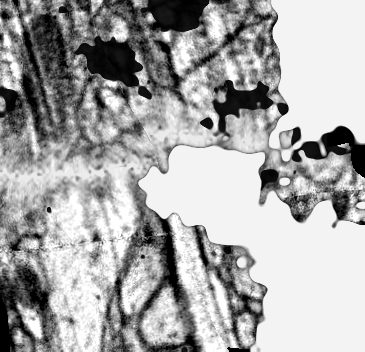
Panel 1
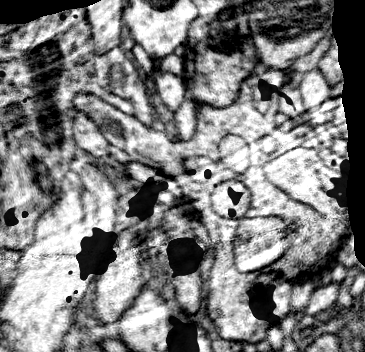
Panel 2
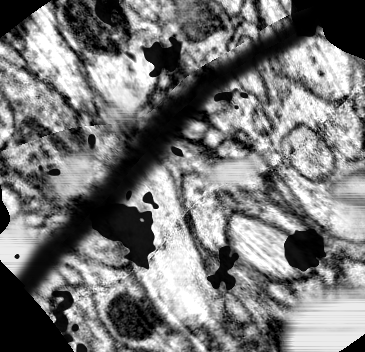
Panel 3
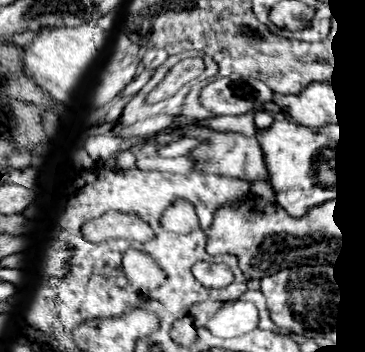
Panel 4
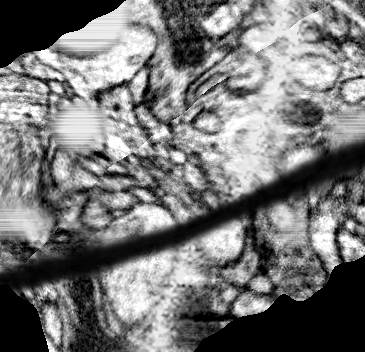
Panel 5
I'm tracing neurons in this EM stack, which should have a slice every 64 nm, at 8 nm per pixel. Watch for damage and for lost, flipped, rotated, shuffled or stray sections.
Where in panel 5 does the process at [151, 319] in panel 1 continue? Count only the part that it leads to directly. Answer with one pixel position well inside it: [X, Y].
[224, 238]

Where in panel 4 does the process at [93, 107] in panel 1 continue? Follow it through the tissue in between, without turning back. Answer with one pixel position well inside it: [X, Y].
[153, 58]

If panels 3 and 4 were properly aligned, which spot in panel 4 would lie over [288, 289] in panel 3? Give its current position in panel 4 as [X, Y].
[25, 162]

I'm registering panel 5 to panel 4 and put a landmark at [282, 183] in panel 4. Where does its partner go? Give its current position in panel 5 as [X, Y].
[122, 80]

